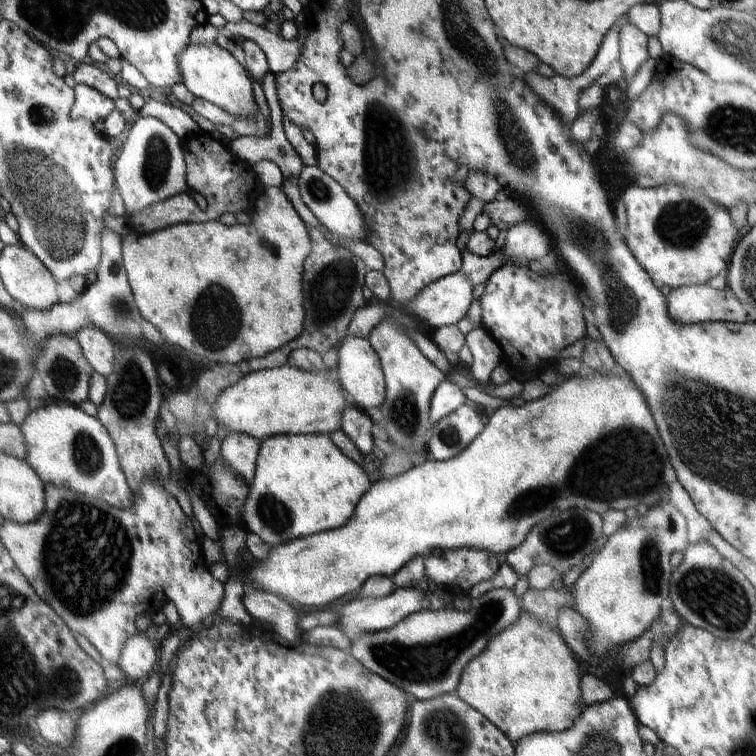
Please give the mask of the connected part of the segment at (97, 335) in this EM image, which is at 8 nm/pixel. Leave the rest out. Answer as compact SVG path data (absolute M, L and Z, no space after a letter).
M88 327L78 331L74 338L79 342L84 358L93 370L107 378L113 369L116 342L101 330Z

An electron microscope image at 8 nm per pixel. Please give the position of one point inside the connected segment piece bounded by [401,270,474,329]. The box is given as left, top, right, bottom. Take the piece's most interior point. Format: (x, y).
(446, 301)

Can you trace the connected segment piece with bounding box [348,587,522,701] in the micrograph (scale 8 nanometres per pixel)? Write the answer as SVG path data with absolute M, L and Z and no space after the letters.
M493 588L478 599L472 599L467 612L456 609L418 611L391 629L360 633L351 642L348 652L363 668L401 688L416 701L456 694L464 667L484 650L492 637L518 618L521 606L513 589Z

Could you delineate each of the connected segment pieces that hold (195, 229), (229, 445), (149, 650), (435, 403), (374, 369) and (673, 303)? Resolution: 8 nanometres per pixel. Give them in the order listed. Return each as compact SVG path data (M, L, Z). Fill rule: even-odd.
M276 187L262 188L258 199L258 207L254 208L251 219L252 224L250 225L236 223L234 226L228 227L219 221L200 224L180 223L151 233L137 233L131 230L130 233L121 237L123 265L136 306L143 318L156 326L160 334L166 339L166 342L170 344L170 348L171 346L180 346L186 352L192 352L192 354L198 354L198 356L206 358L211 364L238 364L242 361L263 357L270 351L288 344L301 335L305 321L302 288L303 264L311 251L311 240L305 227L305 222L299 217L294 205L283 193L283 190Z
M230 431L221 444L220 453L228 463L229 469L248 486L255 477L259 445L260 442L253 436L236 431Z
M138 634L131 636L122 649L118 666L123 670L126 676L131 676L132 680L140 680L151 674L158 654L152 644L152 640Z
M452 382L440 383L436 387L430 401L428 416L431 428L441 418L448 416L448 414L456 410L460 405L464 405L466 399L467 397L459 385L455 385Z
M347 336L338 346L337 373L347 398L363 411L380 408L385 401L386 385L381 362L368 339Z
M708 284L672 289L666 296L669 315L679 323L746 323L748 314L730 290L713 289Z

